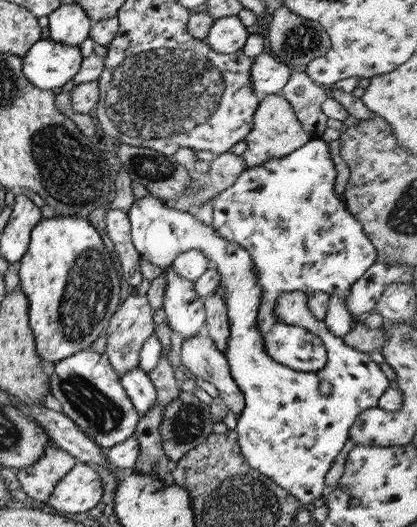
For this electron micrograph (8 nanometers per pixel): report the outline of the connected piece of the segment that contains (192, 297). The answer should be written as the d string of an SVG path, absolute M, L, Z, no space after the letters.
M171 265L162 268L166 285L162 309L170 330L189 338L204 333L204 299L195 291L193 282L177 276Z

